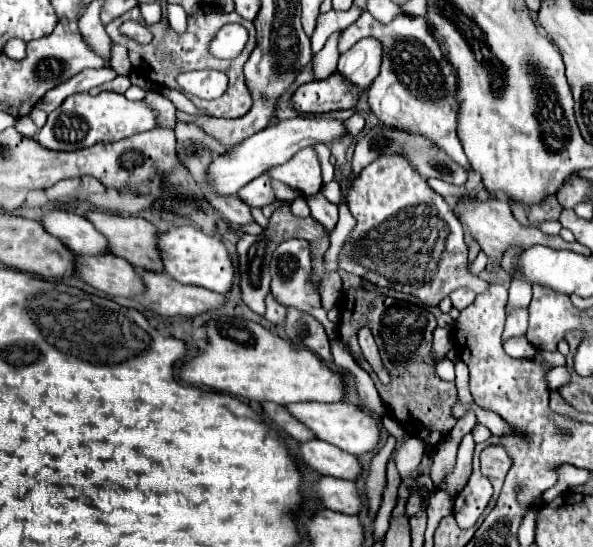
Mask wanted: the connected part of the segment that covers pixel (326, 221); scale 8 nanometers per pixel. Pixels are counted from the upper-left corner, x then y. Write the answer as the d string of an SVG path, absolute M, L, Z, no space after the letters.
M318 192L316 196L306 198L306 202L308 202L308 206L310 206L312 216L326 228L326 232L328 232L328 236L330 236L332 230L336 228L336 222L338 222L338 208L336 208L336 204L328 202L320 192Z

